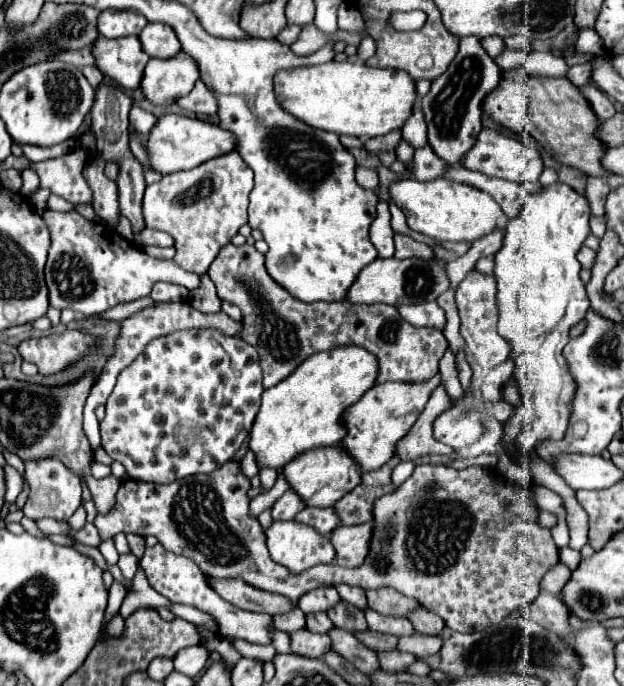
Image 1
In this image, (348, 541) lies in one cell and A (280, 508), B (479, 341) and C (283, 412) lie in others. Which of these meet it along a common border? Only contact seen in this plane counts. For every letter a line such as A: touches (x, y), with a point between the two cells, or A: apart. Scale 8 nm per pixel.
A: apart
B: apart
C: apart

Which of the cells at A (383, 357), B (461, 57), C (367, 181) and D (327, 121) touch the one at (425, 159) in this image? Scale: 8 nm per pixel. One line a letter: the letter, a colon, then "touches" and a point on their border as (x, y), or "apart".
A: apart
B: touches (438, 154)
C: apart
D: apart

